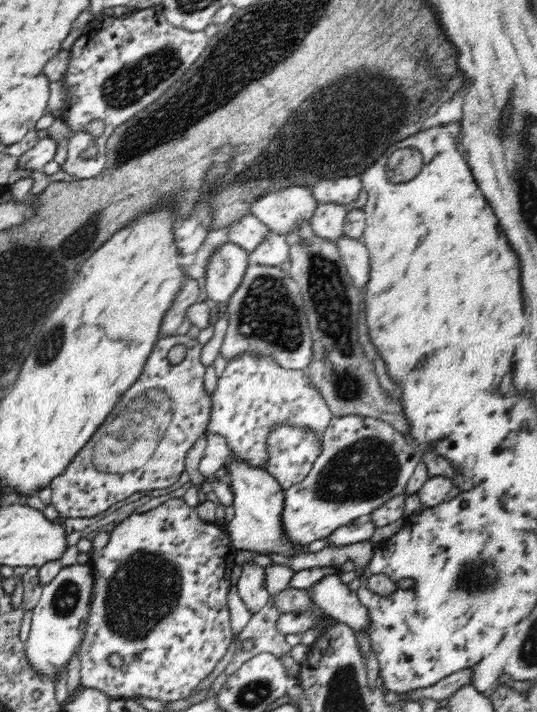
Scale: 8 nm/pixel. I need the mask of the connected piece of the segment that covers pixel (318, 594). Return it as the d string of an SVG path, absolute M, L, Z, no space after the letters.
M326 573L311 585L306 589L308 599L318 611L334 621L365 631L368 622L366 609L358 601L357 592L350 590L348 583L342 583L340 574Z

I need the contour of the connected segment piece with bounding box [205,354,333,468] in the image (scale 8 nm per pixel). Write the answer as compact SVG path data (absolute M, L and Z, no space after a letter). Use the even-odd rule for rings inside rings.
M249 354L227 362L222 376L217 380L209 409L205 434L226 437L232 456L246 459L249 464L263 468L268 458L265 436L274 423L290 423L314 429L321 442L323 430L333 417L320 393L308 384L303 369L280 368L269 356L257 358Z

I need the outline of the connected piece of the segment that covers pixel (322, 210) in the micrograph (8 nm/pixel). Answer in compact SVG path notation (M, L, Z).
M318 203L311 214L312 228L316 235L334 242L342 236L346 226L346 208L338 203Z

